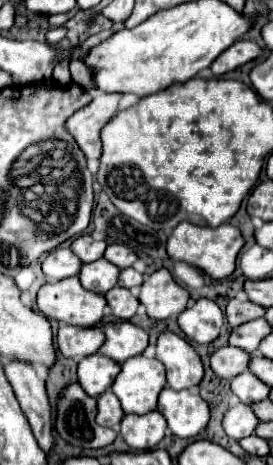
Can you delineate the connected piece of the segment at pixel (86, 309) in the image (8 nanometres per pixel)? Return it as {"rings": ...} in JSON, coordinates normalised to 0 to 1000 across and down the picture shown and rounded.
{"rings":[[[249,596],[154,613],[132,656],[183,686],[286,703],[344,703],[381,682],[388,643],[381,634],[315,626],[286,596]]]}

